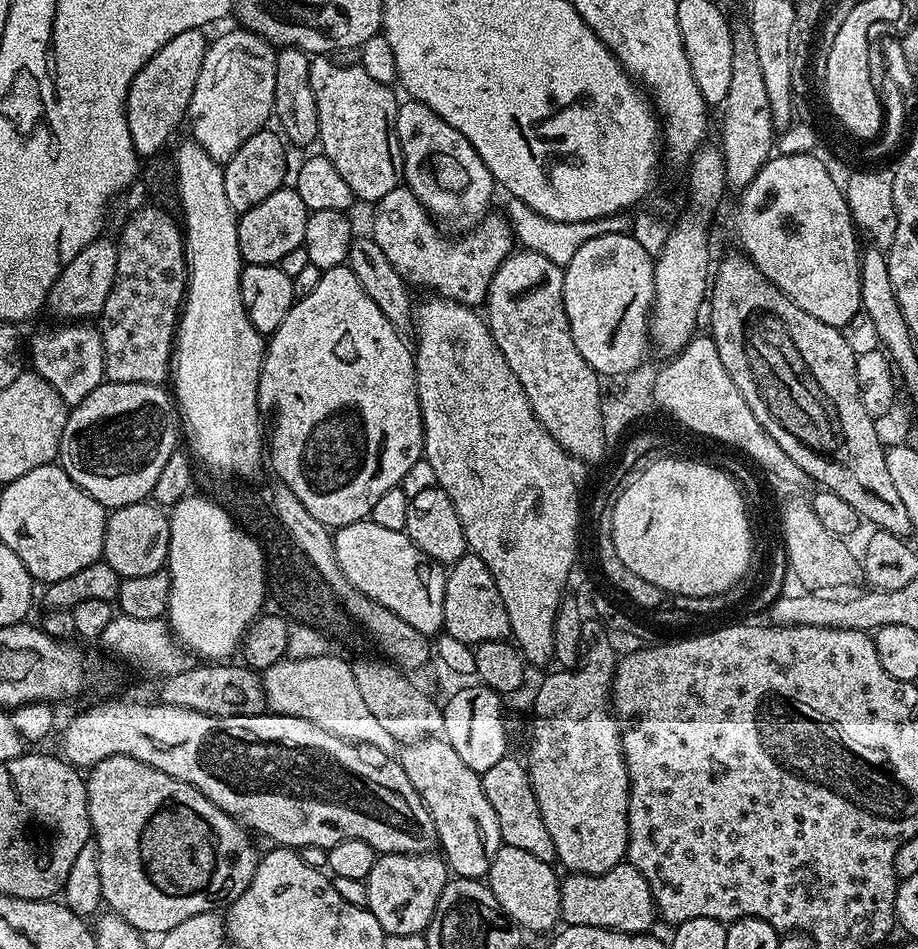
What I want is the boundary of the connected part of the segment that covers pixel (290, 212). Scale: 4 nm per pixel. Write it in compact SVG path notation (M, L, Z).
M285 186L274 190L270 198L258 202L250 210L238 216L238 246L240 259L244 264L275 264L279 265L292 251L299 249L304 243L306 222L310 213L298 198L295 187Z

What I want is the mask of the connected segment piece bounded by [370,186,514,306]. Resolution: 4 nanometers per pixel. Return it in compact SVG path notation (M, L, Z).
M407 186L390 190L386 198L375 201L374 208L376 213L372 216L370 235L394 270L398 270L408 285L429 288L429 293L459 304L483 305L498 266L502 266L504 259L514 251L512 226L504 214L489 214L475 228L465 231L461 240L447 240Z

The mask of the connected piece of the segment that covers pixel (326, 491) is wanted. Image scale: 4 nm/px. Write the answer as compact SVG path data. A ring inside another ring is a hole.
M347 263L339 264L333 268L325 268L318 278L318 286L310 290L310 294L299 297L293 303L291 310L282 318L282 326L278 326L276 332L267 337L264 350L264 361L260 371L258 382L258 398L261 409L273 408L276 411L276 425L270 432L270 456L272 452L272 468L277 472L279 483L286 485L298 496L298 502L302 502L306 510L330 530L344 528L359 520L367 520L374 510L374 502L386 494L386 490L400 487L402 478L406 478L406 470L414 466L422 458L424 451L424 423L420 413L420 403L416 393L416 366L414 352L406 345L405 337L399 336L390 326L386 314L374 306L370 294L362 290L362 282L354 278Z

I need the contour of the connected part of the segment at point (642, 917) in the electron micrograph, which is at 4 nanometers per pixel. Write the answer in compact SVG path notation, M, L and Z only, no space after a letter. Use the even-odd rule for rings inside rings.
M621 862L605 876L565 875L560 885L560 919L565 925L598 926L611 932L651 933L658 913L646 878L642 878L632 864Z

